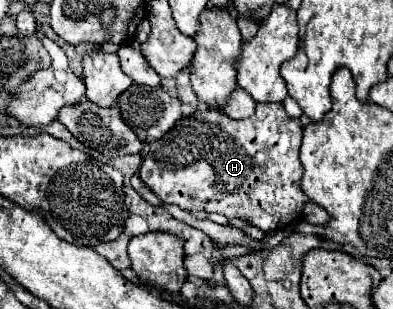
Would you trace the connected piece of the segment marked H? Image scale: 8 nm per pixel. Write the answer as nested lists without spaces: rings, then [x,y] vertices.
[[[280,102],[258,104],[254,116],[232,120],[222,112],[204,110],[182,118],[170,132],[150,144],[142,160],[140,178],[166,204],[176,204],[184,210],[220,212],[228,218],[244,218],[264,232],[284,228],[302,216],[302,206],[308,202],[300,188],[302,164],[300,147],[302,126],[298,118],[290,118]]]

